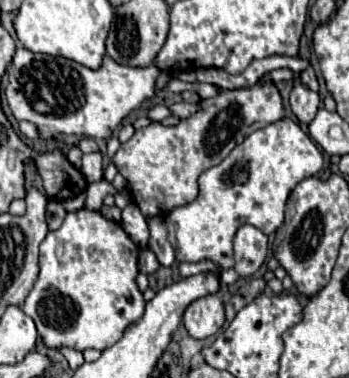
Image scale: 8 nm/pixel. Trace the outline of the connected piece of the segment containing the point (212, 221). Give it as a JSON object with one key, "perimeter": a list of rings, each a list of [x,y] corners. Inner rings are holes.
{"perimeter":[[[284,117],[254,131],[220,165],[200,175],[200,195],[194,203],[176,207],[166,217],[168,241],[176,251],[176,259],[180,263],[210,259],[222,269],[234,267],[232,241],[238,227],[250,223],[266,235],[274,233],[284,223],[284,205],[290,191],[304,177],[316,175],[322,165],[322,153],[292,119]],[[240,173],[246,175],[246,181],[240,181]]]}

